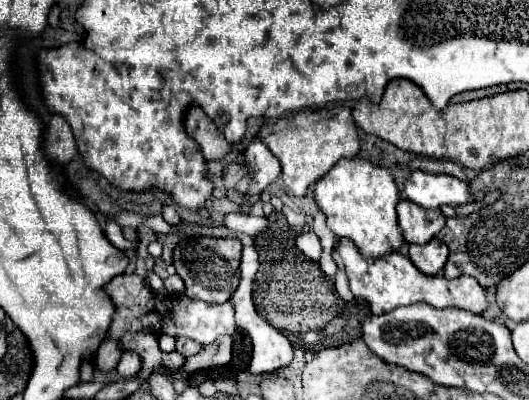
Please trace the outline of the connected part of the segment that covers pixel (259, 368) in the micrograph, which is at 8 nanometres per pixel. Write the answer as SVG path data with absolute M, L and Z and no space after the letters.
M243 247L243 255L241 255L241 281L235 289L235 293L231 295L231 305L235 309L235 321L237 321L237 329L245 331L251 339L251 345L253 345L253 351L251 351L251 363L249 363L249 371L253 375L263 375L263 373L271 373L279 367L285 367L291 363L293 359L293 349L291 349L291 343L289 339L277 331L275 327L271 327L265 319L261 319L253 307L253 301L251 301L251 281L255 279L255 273L257 273L257 267L259 267L259 259L257 259L257 251L255 247Z

